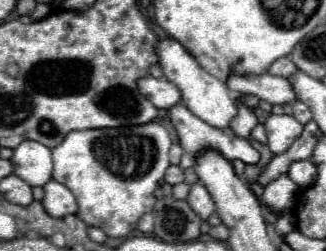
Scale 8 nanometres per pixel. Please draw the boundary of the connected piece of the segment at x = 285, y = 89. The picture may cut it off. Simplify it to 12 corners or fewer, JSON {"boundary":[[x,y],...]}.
{"boundary":[[229,73],[227,87],[271,105],[295,101],[285,77]]}

